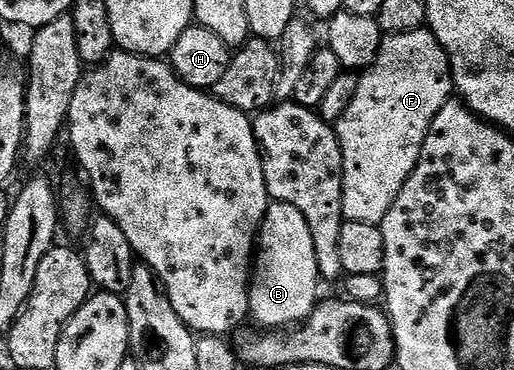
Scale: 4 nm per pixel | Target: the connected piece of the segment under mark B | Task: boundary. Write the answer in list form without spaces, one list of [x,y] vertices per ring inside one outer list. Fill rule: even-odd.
[[[275,201],[269,202],[264,220],[260,226],[260,233],[258,236],[258,246],[254,252],[254,266],[252,269],[252,282],[248,289],[248,309],[250,312],[250,319],[257,328],[260,329],[292,329],[297,325],[309,319],[312,316],[312,311],[315,309],[318,300],[321,298],[320,286],[322,280],[320,277],[320,270],[318,269],[318,257],[314,253],[314,237],[310,237],[310,225],[306,225],[306,217],[302,217],[302,213],[298,213],[298,209],[294,209],[294,205],[286,205],[285,203],[277,203]]]

